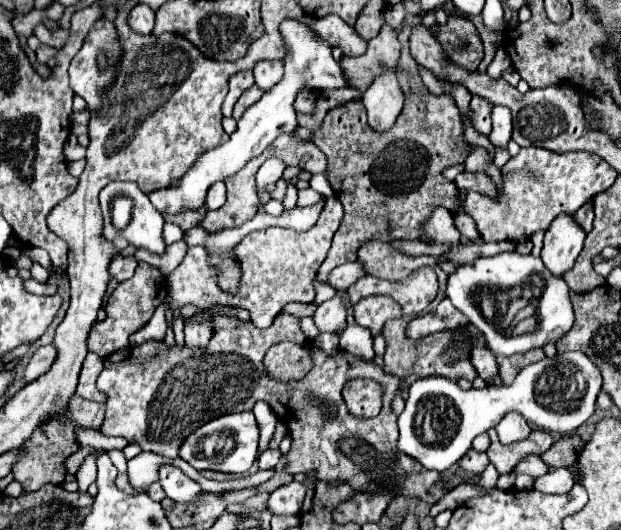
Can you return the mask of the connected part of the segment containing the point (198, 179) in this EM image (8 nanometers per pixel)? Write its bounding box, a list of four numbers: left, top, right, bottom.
[148,18,344,214]

